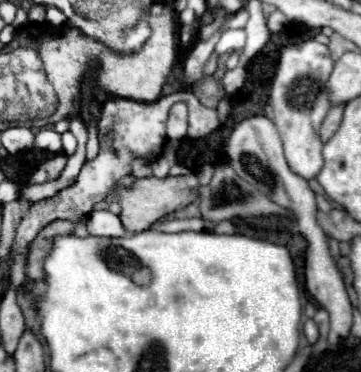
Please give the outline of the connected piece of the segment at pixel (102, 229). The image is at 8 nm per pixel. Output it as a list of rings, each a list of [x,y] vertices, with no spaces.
[[[108,209],[106,211],[92,211],[86,219],[86,227],[92,235],[98,235],[98,237],[122,237],[122,235],[126,235],[126,229],[124,229],[120,217]]]

